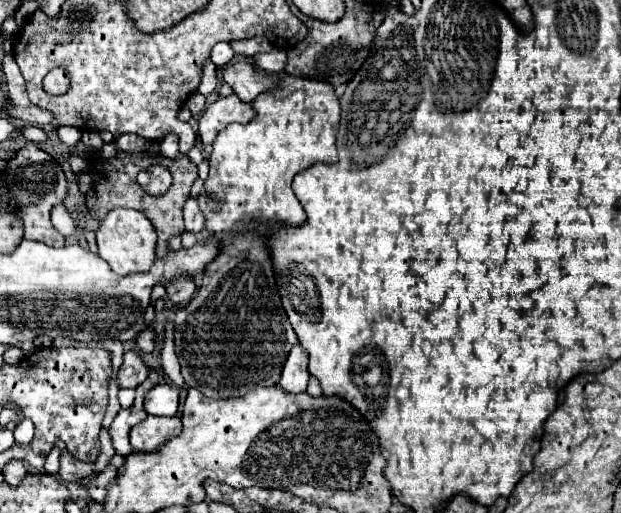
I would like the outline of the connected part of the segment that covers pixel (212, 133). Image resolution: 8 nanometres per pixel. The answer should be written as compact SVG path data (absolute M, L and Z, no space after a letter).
M231 94L227 98L219 98L213 104L209 104L205 108L205 112L199 116L199 136L201 136L201 144L203 144L203 152L209 154L213 140L217 138L217 134L233 124L247 124L251 122L255 116L255 110L251 104L245 104L239 100L237 94Z

